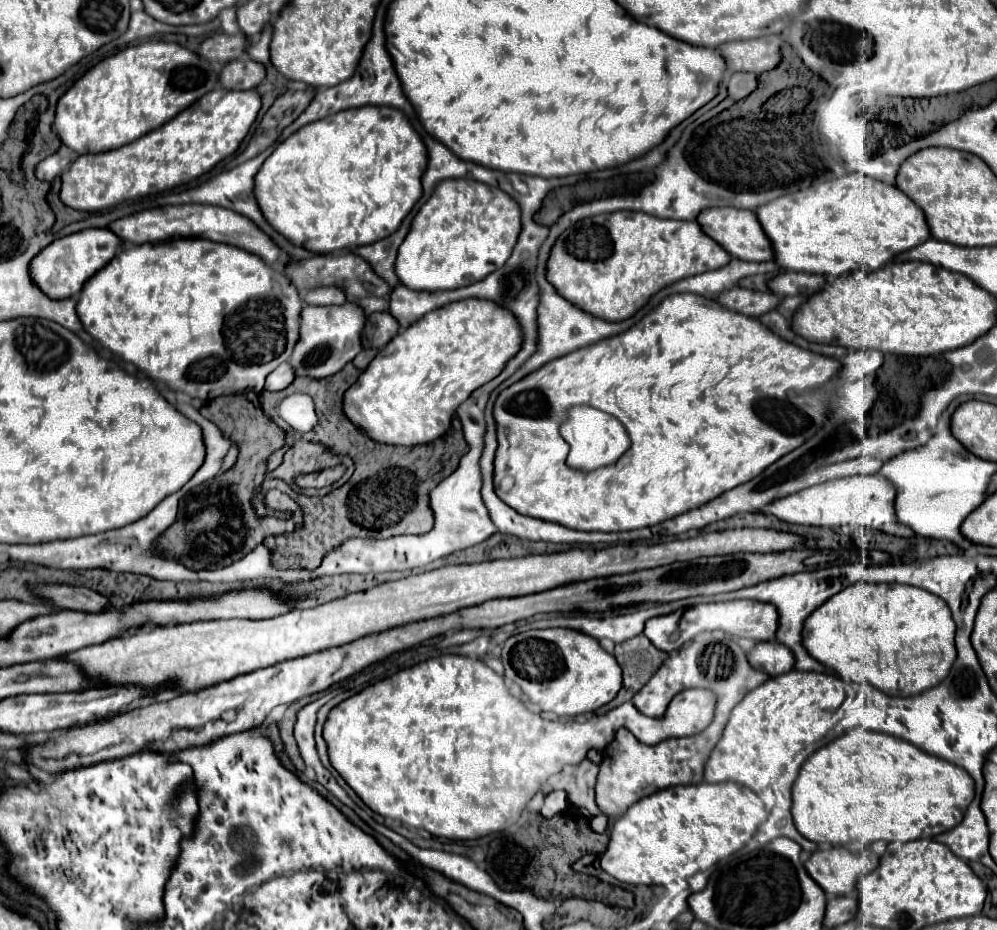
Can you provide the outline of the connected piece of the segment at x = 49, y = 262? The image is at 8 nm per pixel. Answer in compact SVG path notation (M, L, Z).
M89 228L89 230L69 234L65 238L55 240L53 244L43 248L33 258L33 262L31 262L31 278L49 298L61 300L61 298L77 296L81 292L83 284L95 272L99 272L103 266L107 266L111 262L111 258L119 250L119 244L123 244L123 242L109 228Z

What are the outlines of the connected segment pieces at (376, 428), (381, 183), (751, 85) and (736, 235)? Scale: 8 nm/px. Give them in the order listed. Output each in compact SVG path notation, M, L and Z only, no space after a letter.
M475 298L451 302L401 330L385 348L379 350L351 390L345 392L347 418L377 442L399 446L427 444L447 432L457 406L465 402L473 390L499 376L503 364L521 350L521 344L523 330L519 330L519 320L515 320L507 308L499 308L493 300Z
M359 106L359 108L351 108L351 110L341 110L337 114L325 116L323 120L311 122L303 128L299 128L295 134L291 134L285 142L281 142L275 152L265 160L265 164L261 166L259 174L255 176L255 198L259 202L261 212L265 214L265 218L269 220L269 224L273 224L273 228L277 232L281 232L285 238L289 238L293 244L303 246L311 252L335 252L335 250L343 250L349 246L363 246L363 244L371 244L377 242L381 238L391 236L403 222L403 218L411 212L411 208L415 206L415 202L421 198L423 188L421 188L421 176L423 176L423 168L427 168L427 148L421 140L421 136L413 130L413 126L409 124L409 120L405 118L405 114L401 110L395 110L391 106Z
M733 72L727 80L727 92L729 92L729 98L733 98L735 102L749 96L755 88L757 88L757 82L759 82L759 74L753 74L753 72Z
M711 208L711 210L703 210L701 216L697 218L697 222L701 224L703 232L707 232L707 236L711 236L731 256L735 256L739 260L745 260L745 262L769 262L769 260L775 260L773 248L771 248L771 240L763 232L763 228L761 228L757 216L755 216L755 212L751 212L751 210Z

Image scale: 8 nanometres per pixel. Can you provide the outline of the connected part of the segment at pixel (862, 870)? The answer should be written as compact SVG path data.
M835 846L829 850L817 850L805 868L809 876L827 892L835 896L847 896L857 886L859 878L879 866L879 858L869 850L851 852Z

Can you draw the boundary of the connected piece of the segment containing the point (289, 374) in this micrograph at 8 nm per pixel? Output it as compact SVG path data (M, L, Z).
M279 364L265 380L265 390L269 392L279 392L285 390L291 382L295 380L295 370L291 368L291 364Z

